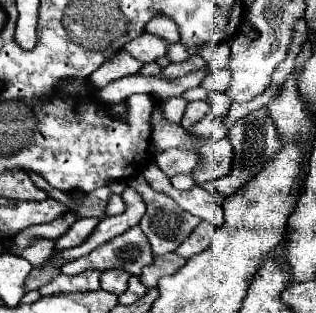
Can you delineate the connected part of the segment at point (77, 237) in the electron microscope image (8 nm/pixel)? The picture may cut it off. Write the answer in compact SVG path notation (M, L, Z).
M95 217L93 219L77 219L69 227L69 231L55 241L55 251L63 251L63 249L71 249L71 247L81 245L93 233L97 223L99 223L99 219L95 219Z

